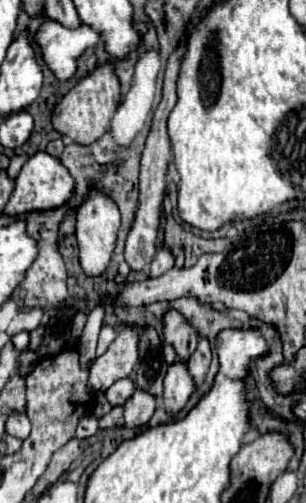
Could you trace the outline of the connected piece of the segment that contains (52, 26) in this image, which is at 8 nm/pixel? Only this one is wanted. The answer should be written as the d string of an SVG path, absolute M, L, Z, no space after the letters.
M47 20L33 38L41 46L43 58L55 76L59 80L67 80L77 70L77 58L85 48L95 46L101 40L101 34L87 24L65 28L55 20Z

